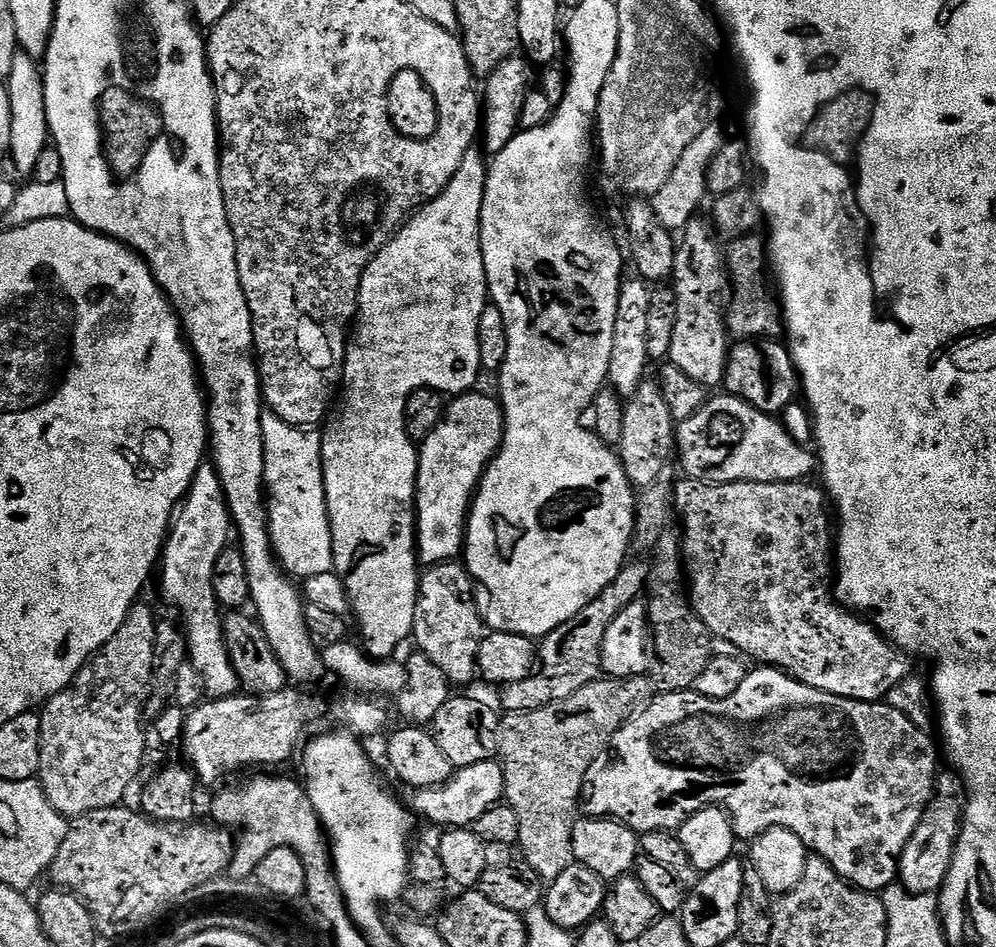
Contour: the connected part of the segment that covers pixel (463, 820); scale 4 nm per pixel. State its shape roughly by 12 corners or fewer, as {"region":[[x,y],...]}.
{"region":[[495,759],[417,788],[411,807],[431,825],[474,826],[504,800]]}

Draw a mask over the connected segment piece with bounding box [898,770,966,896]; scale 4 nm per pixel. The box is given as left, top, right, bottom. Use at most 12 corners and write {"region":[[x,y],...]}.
{"region":[[941,771],[898,880],[927,896],[944,887],[960,841],[966,789]]}

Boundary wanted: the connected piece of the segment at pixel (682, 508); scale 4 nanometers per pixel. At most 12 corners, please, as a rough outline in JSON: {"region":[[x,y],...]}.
{"region":[[812,482],[676,485],[717,641],[871,704],[913,671],[834,595]]}

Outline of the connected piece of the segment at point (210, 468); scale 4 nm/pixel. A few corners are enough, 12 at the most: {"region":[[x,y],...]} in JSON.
{"region":[[215,463],[193,476],[158,576],[209,690],[240,688],[214,562],[230,544]]}

